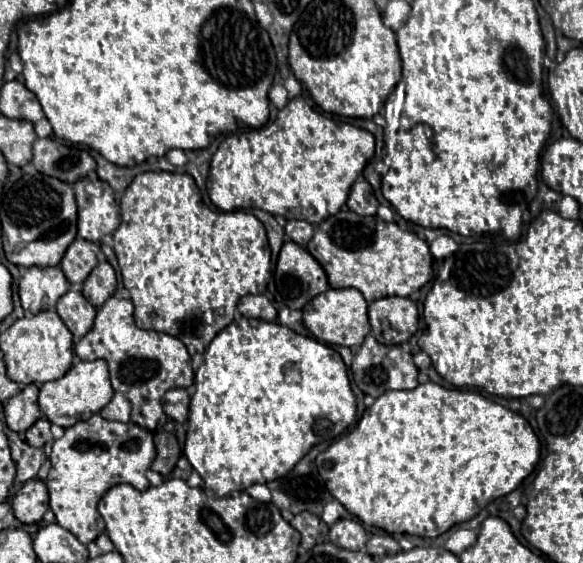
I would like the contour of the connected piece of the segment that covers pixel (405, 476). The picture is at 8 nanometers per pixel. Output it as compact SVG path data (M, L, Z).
M425 382L419 384L413 390L401 390L401 392L385 392L381 394L375 404L371 408L365 410L363 418L359 420L359 424L345 436L341 436L337 442L333 442L325 452L321 452L317 456L317 470L321 474L321 478L325 480L327 490L353 514L357 516L361 522L369 524L369 526L377 526L389 534L411 534L411 536L421 536L421 538L435 538L443 532L447 532L451 526L459 524L459 522L467 522L471 520L479 510L483 510L491 500L505 496L509 492L513 492L523 479L527 478L540 461L540 443L533 432L533 428L529 426L529 422L519 416L517 412L477 394L477 392L461 392L461 390L447 390L435 382Z

